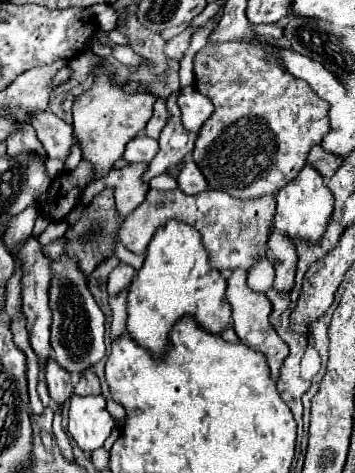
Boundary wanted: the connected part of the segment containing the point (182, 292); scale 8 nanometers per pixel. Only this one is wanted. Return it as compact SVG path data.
M168 220L152 236L144 266L130 284L126 330L134 342L140 342L140 346L146 346L152 354L160 354L168 348L170 328L186 314L194 314L208 332L220 334L230 322L226 278L210 266L200 234L180 220Z

